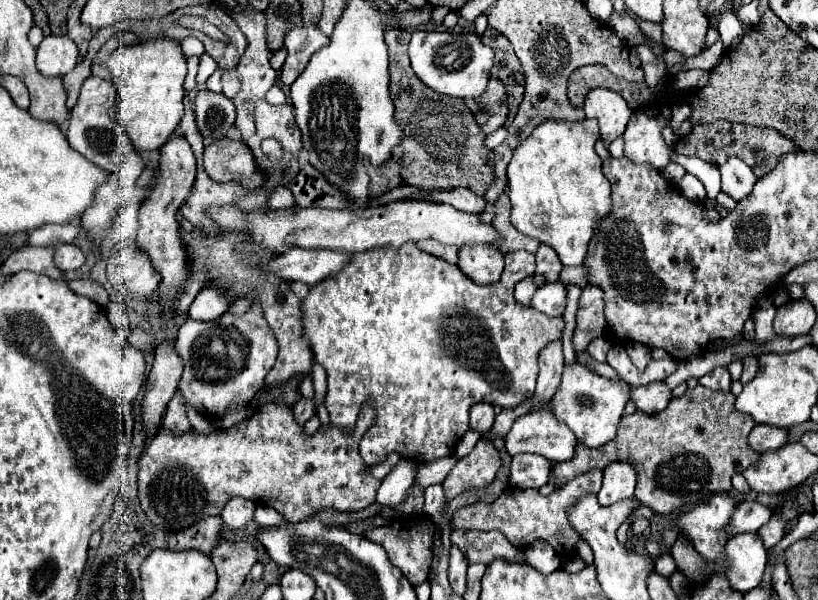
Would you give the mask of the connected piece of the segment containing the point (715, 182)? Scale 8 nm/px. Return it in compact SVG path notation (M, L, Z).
M677 152L671 154L671 160L681 164L689 174L697 176L703 184L705 184L705 190L707 190L707 198L709 200L715 200L715 196L719 194L721 190L721 182L719 182L719 169L713 164L703 162L699 158L687 158L687 156L681 156Z

